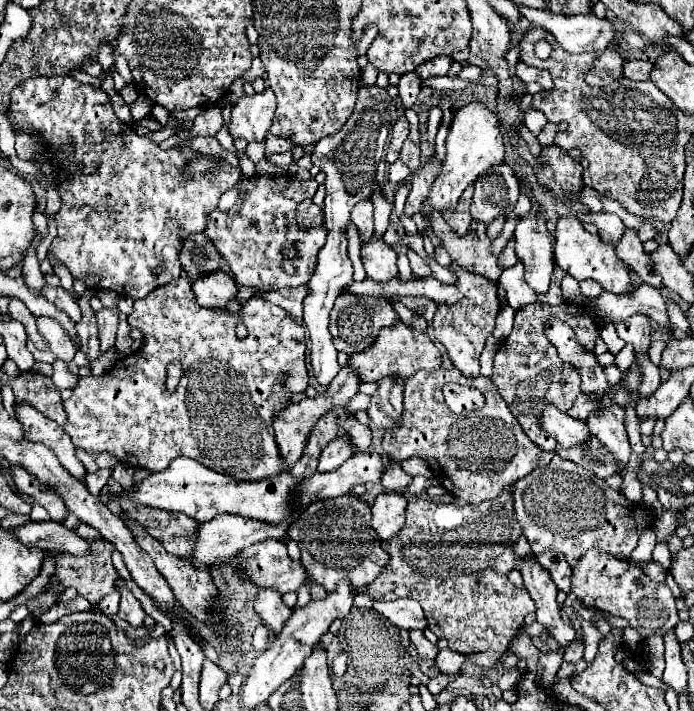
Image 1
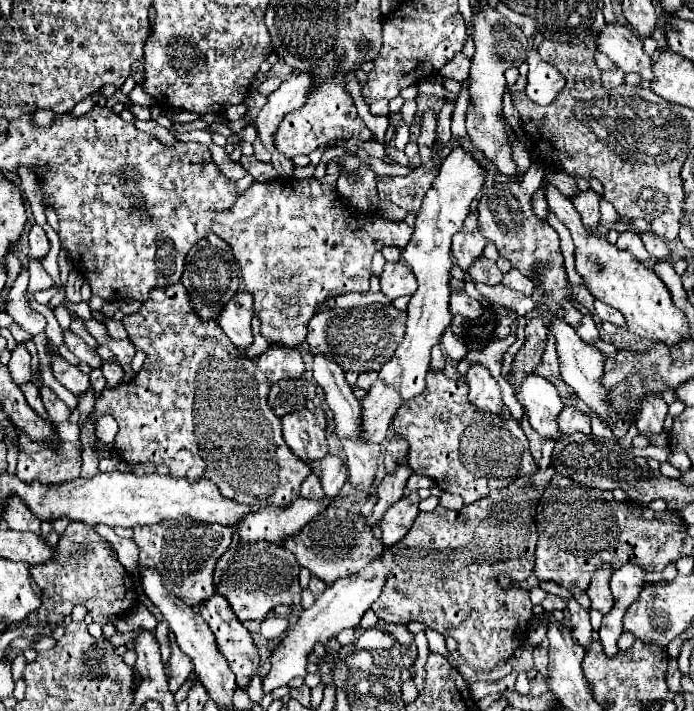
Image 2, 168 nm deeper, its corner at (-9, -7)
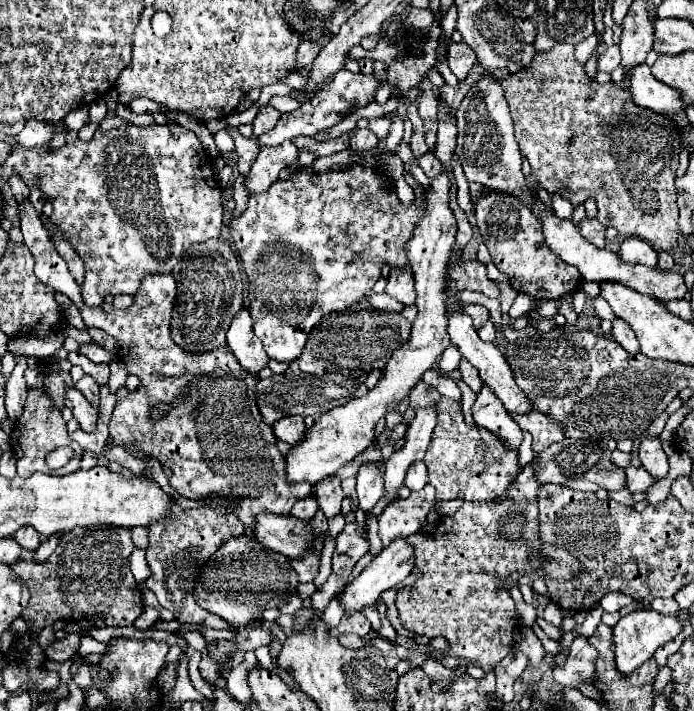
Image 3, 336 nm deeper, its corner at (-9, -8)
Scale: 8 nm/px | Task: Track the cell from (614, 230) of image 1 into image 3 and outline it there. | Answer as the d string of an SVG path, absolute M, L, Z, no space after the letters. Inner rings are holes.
M627 237L627 239L621 243L619 257L621 257L623 261L641 263L641 265L647 265L647 267L657 267L657 261L659 261L657 251L655 251L647 241L643 241L643 239L639 239L639 237Z

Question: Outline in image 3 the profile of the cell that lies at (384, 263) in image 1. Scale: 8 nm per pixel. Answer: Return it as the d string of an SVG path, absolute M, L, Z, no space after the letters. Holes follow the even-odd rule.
M391 269L385 293L403 305L415 305L415 289L413 289L411 269Z

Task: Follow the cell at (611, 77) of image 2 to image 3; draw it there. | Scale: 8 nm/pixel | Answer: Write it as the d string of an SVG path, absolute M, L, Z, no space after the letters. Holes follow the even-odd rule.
M611 45L605 53L599 55L599 69L611 73L615 67L619 67L619 61L621 61L619 49L617 49L617 45Z

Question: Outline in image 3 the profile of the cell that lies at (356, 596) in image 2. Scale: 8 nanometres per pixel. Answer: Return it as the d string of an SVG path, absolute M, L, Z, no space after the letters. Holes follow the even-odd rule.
M399 537L395 539L389 547L385 547L375 559L371 565L367 565L363 569L363 573L343 591L337 595L341 607L347 611L347 613L353 613L353 611L363 611L363 607L367 605L375 605L381 597L383 591L395 587L397 583L401 583L411 571L415 569L415 555L413 555L413 547L407 543L405 537Z

